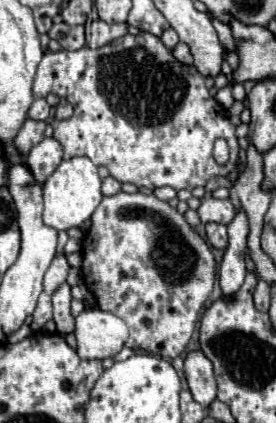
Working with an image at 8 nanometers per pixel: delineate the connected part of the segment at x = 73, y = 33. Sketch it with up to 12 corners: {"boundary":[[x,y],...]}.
{"boundary":[[55,22],[49,38],[65,50],[85,46],[85,28]]}

